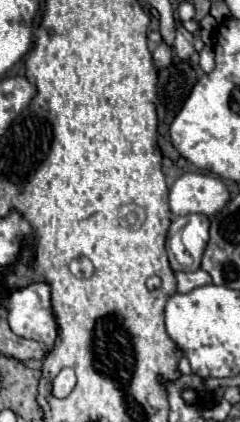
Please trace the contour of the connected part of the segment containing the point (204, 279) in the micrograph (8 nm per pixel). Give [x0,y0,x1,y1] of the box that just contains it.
[176,269,212,293]

